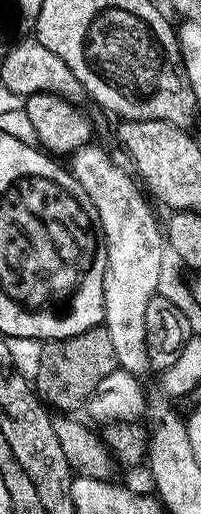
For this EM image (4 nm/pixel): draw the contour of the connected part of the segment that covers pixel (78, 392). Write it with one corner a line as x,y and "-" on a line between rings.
106,327
90,328
85,330
85,334
77,334
73,338
64,340
52,340
42,345
40,365
33,379
33,388
44,405
50,406
52,409
55,407
57,408
55,410
60,413
71,414
75,412
74,408
82,409
86,405
87,399
93,394
93,390
96,390
97,384
110,372
116,371
116,368
113,342
109,338

